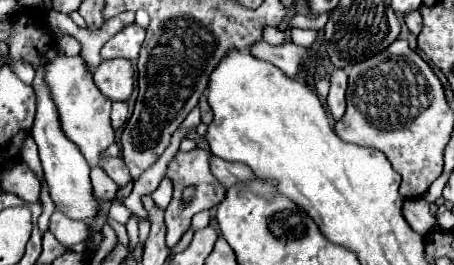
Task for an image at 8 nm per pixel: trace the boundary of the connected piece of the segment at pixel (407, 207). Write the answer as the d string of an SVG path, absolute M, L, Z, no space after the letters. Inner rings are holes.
M410 199L404 201L402 205L402 215L408 221L408 225L412 227L412 231L416 231L420 237L428 237L434 229L438 229L438 221L434 219L434 215L430 213L430 203L426 199Z

